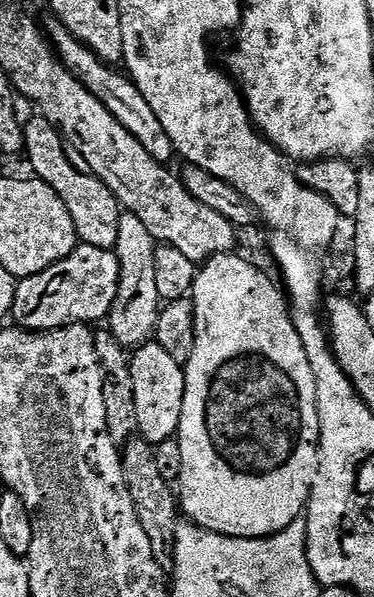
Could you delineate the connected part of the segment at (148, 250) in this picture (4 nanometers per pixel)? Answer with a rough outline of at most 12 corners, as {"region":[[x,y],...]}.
{"region":[[122,211],[120,285],[108,330],[127,349],[151,342],[164,300],[157,239]]}

